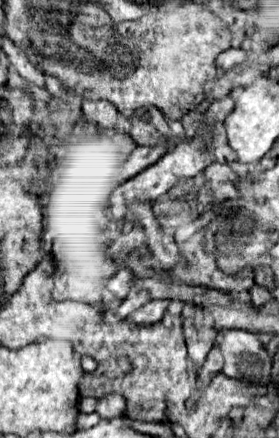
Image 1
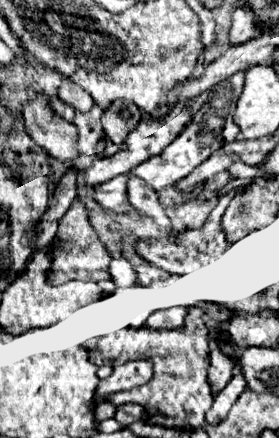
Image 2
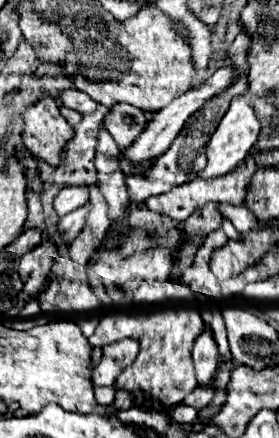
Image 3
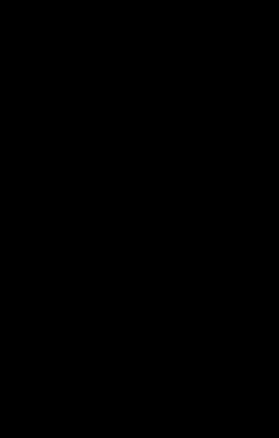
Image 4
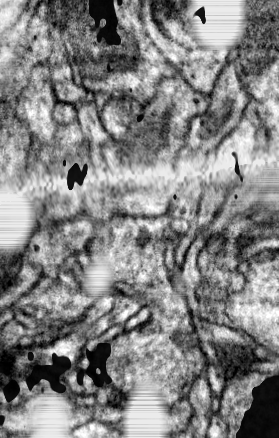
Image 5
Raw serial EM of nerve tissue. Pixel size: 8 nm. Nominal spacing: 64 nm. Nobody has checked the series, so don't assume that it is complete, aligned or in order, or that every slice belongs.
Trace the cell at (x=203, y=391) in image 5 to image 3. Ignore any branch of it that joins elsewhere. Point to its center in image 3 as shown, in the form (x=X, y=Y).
(x=206, y=351)

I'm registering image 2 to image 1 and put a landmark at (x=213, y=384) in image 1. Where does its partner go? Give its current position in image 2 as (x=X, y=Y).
(x=239, y=398)

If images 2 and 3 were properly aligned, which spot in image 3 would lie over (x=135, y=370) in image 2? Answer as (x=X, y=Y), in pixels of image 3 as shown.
(x=126, y=349)

